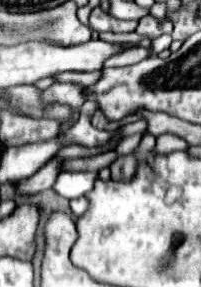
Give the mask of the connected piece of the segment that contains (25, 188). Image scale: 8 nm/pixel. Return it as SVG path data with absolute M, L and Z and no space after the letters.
M51 158L37 174L33 174L31 178L17 182L17 188L23 196L33 196L41 190L47 190L55 184L57 176L61 174L61 166L63 166L63 158Z

